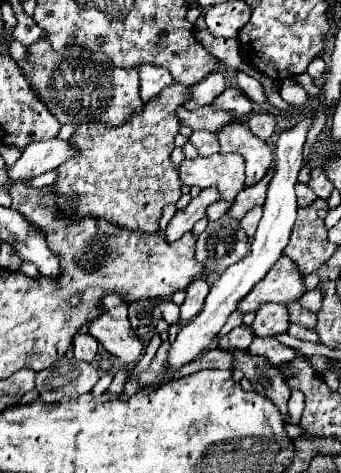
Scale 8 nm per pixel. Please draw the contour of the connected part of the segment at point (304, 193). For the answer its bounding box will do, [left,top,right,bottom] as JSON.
[296,183,316,205]

